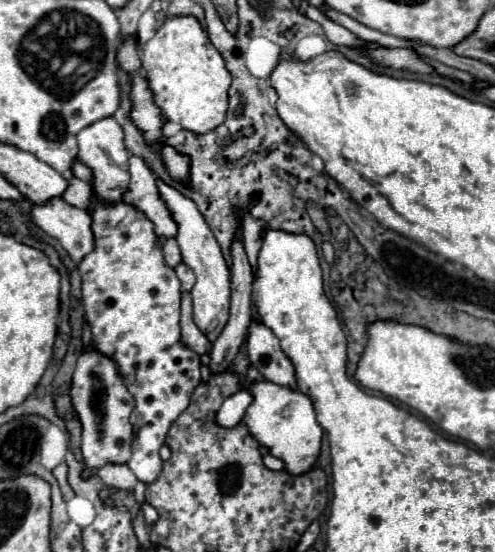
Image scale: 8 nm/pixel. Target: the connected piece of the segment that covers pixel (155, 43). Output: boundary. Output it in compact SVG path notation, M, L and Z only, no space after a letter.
M195 16L167 18L155 36L141 46L139 54L155 102L167 120L179 122L195 134L205 134L223 124L231 74Z

